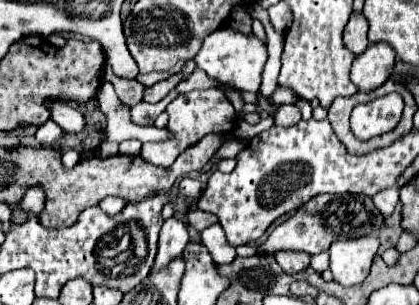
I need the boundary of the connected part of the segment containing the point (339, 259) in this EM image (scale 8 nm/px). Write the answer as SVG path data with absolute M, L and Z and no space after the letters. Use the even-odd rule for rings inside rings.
M377 233L347 241L335 241L329 249L331 271L335 275L335 281L347 287L361 283L369 275L377 249L379 249Z

